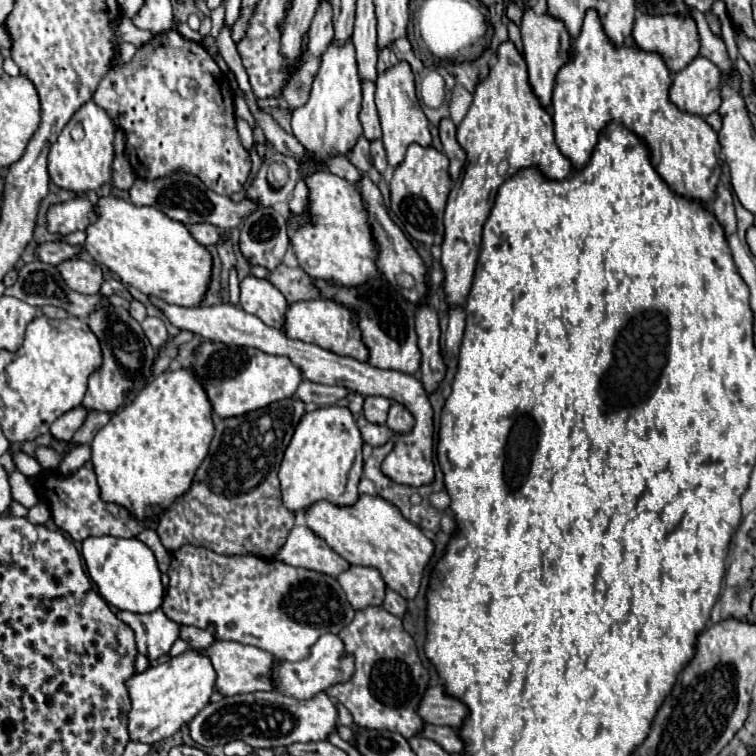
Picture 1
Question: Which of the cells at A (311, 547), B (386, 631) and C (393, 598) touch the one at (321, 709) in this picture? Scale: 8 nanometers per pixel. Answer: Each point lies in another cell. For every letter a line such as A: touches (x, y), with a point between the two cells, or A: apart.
A: apart
B: touches (330, 696)
C: apart

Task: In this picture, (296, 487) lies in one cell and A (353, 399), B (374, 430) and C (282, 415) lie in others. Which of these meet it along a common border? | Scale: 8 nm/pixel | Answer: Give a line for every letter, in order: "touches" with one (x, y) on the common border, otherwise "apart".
A: touches (346, 407)
B: touches (359, 430)
C: touches (280, 466)

